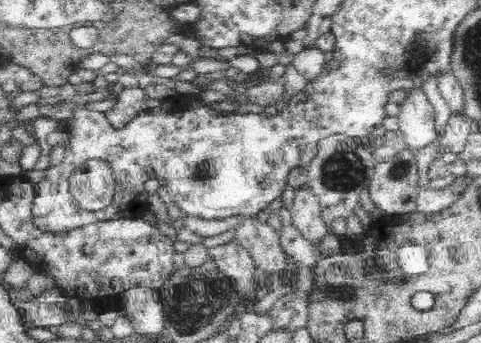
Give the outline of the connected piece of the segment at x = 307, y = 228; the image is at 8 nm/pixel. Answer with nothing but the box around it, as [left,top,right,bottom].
[291,189,328,245]

